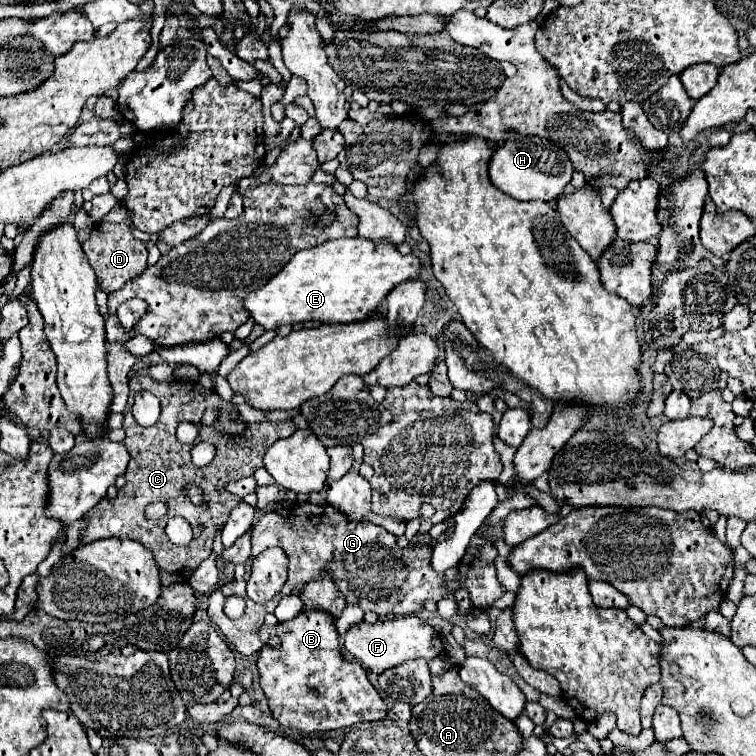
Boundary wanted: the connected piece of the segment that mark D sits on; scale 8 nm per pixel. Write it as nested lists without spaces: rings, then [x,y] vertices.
[[[102,222],[93,227],[87,242],[83,242],[89,264],[97,274],[97,282],[105,292],[119,290],[127,280],[139,276],[147,268],[147,248],[143,242],[134,240],[130,227],[124,223]]]

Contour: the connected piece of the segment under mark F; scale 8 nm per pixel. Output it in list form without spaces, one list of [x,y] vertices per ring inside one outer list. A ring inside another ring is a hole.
[[[403,616],[397,620],[385,620],[385,622],[377,622],[377,624],[359,622],[347,630],[345,648],[373,674],[381,674],[387,668],[399,666],[413,658],[423,658],[429,662],[437,656],[443,656],[441,636],[437,634],[437,630],[433,626],[429,626],[423,618],[417,618],[417,616]]]

